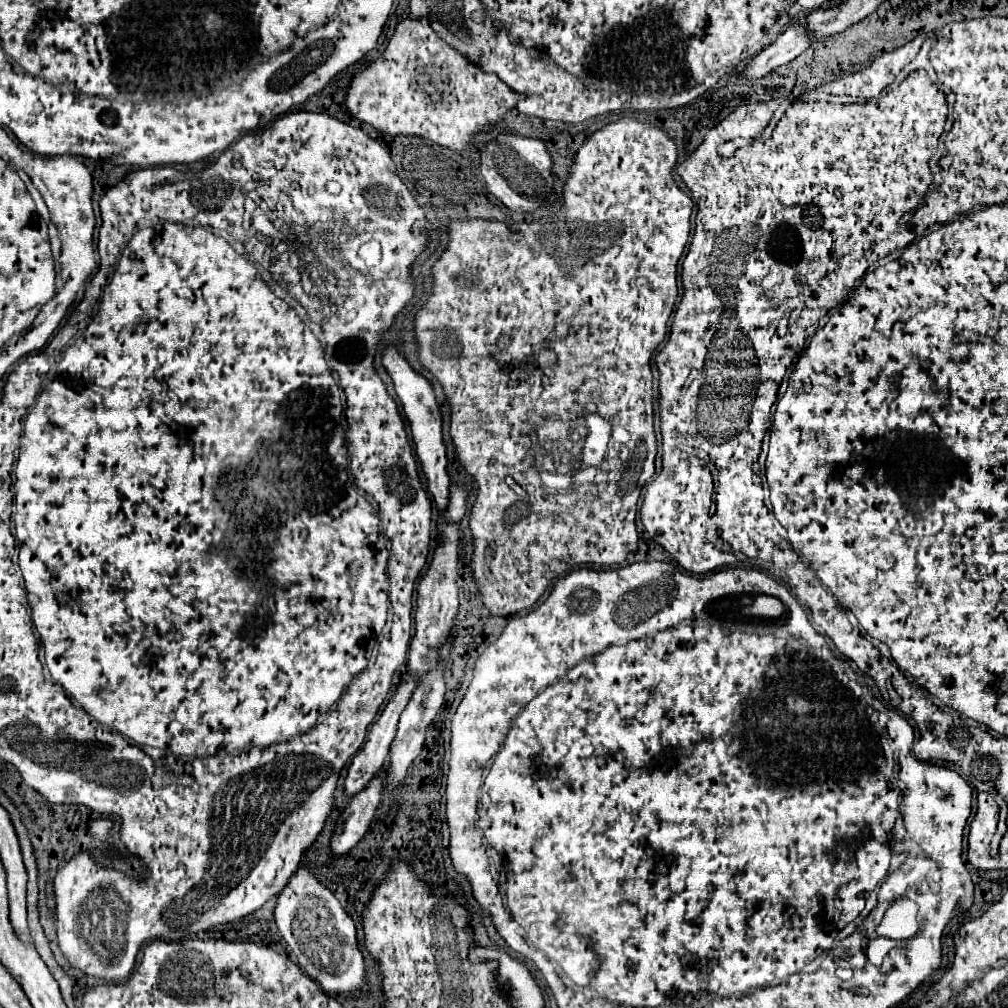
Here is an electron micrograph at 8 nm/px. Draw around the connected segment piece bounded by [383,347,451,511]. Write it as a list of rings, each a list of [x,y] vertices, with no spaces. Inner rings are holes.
[[[387,347],[383,353],[383,365],[389,371],[389,375],[393,377],[395,383],[395,391],[403,403],[403,411],[405,417],[409,421],[411,433],[413,433],[413,441],[415,441],[415,449],[417,449],[417,457],[423,465],[423,473],[427,477],[427,489],[429,493],[435,497],[435,503],[441,509],[445,509],[447,505],[447,497],[449,497],[449,475],[447,475],[447,457],[445,457],[445,445],[443,445],[443,435],[441,435],[441,411],[439,405],[435,401],[435,393],[431,383],[421,377],[419,373],[415,373],[409,363],[399,355],[399,351],[395,347]]]

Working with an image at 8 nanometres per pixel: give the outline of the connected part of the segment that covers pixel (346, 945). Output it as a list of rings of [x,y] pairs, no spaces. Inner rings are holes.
[[[301,865],[291,875],[287,887],[279,893],[273,915],[283,939],[299,959],[301,969],[319,981],[325,991],[343,995],[345,991],[355,993],[359,987],[363,987],[365,963],[357,945],[355,923],[343,911],[335,895],[317,881],[309,867]]]

